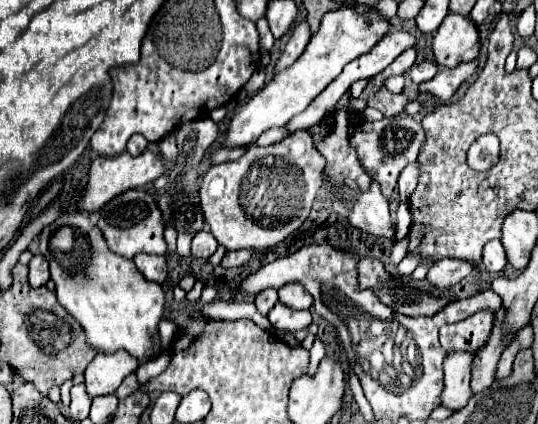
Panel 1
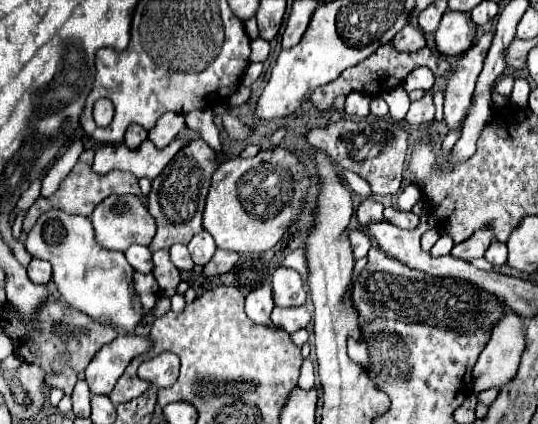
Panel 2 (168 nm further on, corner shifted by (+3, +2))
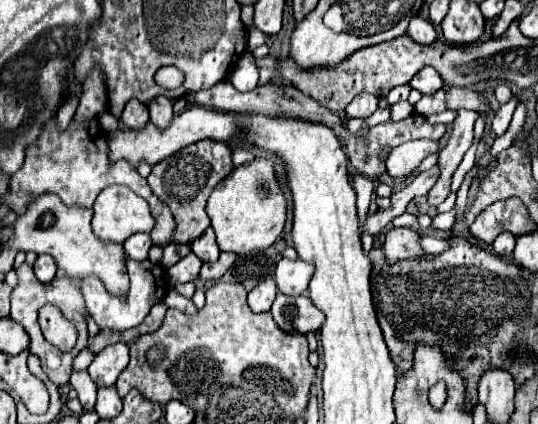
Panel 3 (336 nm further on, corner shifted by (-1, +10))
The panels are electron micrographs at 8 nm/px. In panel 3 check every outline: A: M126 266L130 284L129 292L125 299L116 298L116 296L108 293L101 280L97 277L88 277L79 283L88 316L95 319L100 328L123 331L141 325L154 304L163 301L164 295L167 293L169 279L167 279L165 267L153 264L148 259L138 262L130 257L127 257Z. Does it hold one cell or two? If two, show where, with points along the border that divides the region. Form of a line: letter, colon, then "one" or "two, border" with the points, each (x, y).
A: one

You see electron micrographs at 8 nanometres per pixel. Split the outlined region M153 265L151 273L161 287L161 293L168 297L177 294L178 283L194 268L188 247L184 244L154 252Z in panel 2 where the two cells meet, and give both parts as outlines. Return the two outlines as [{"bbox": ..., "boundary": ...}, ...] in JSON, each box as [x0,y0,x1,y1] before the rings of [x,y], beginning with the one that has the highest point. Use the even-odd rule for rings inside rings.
[{"bbox":[169,244,194,275],"boundary":[[[177,244],[169,249],[169,258],[181,273],[187,275],[194,268],[194,262],[190,256],[187,245]]]},{"bbox":[152,249,185,297],"boundary":[[[162,249],[153,253],[153,265],[152,275],[156,278],[159,287],[161,287],[161,293],[168,297],[177,294],[176,288],[178,283],[185,278],[181,270],[178,270],[174,264],[172,264],[169,258],[169,249]]]}]

